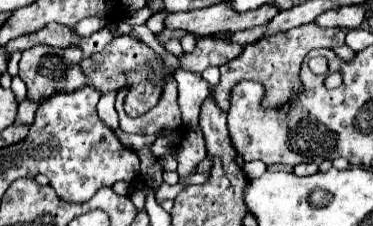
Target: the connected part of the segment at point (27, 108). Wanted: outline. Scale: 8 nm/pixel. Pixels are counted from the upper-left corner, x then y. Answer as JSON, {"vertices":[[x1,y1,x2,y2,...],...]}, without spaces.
{"vertices":[[24,99,18,107,18,115,16,115,16,121,18,123,32,123,34,121,34,113,38,111,38,107,42,107,44,103,32,103,32,99]]}

